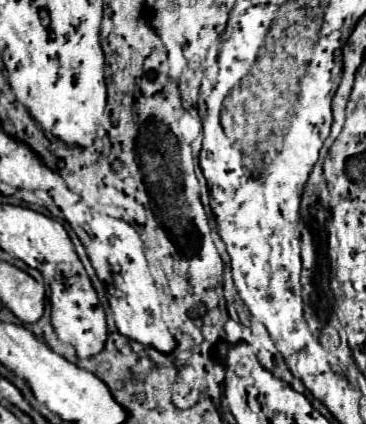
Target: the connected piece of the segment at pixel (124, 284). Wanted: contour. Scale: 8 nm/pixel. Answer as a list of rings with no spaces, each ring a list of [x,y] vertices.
[[[93,207],[92,211],[88,211],[88,221],[84,229],[90,235],[90,243],[86,245],[86,251],[92,261],[92,267],[96,269],[96,275],[106,287],[106,297],[110,301],[118,331],[128,339],[154,347],[164,355],[172,353],[176,349],[176,339],[162,321],[160,297],[148,269],[140,233],[126,221],[108,217]]]

